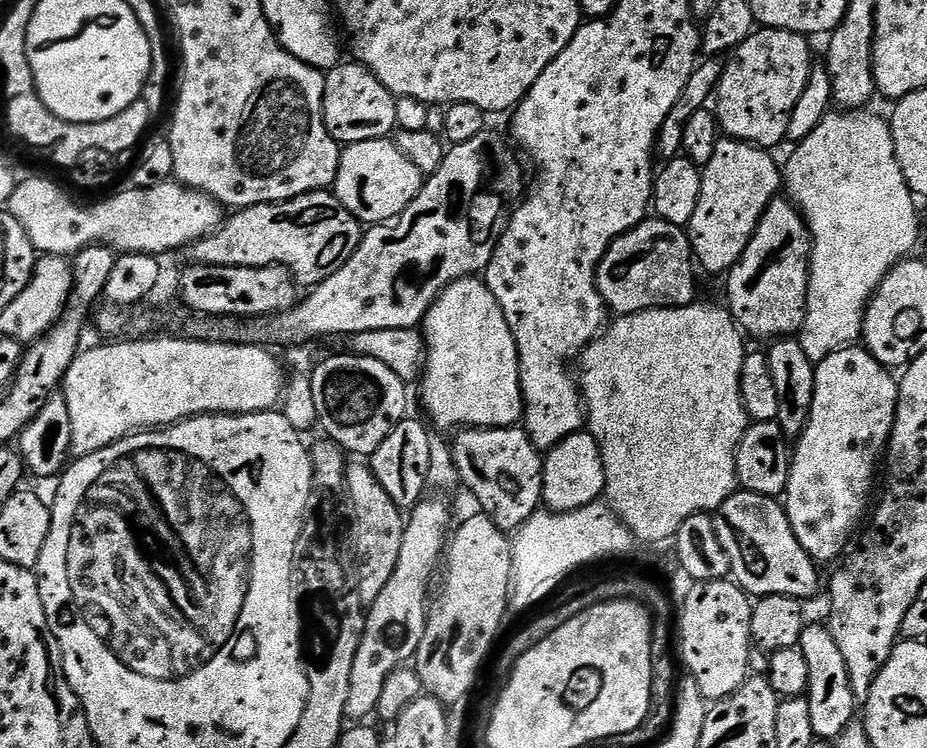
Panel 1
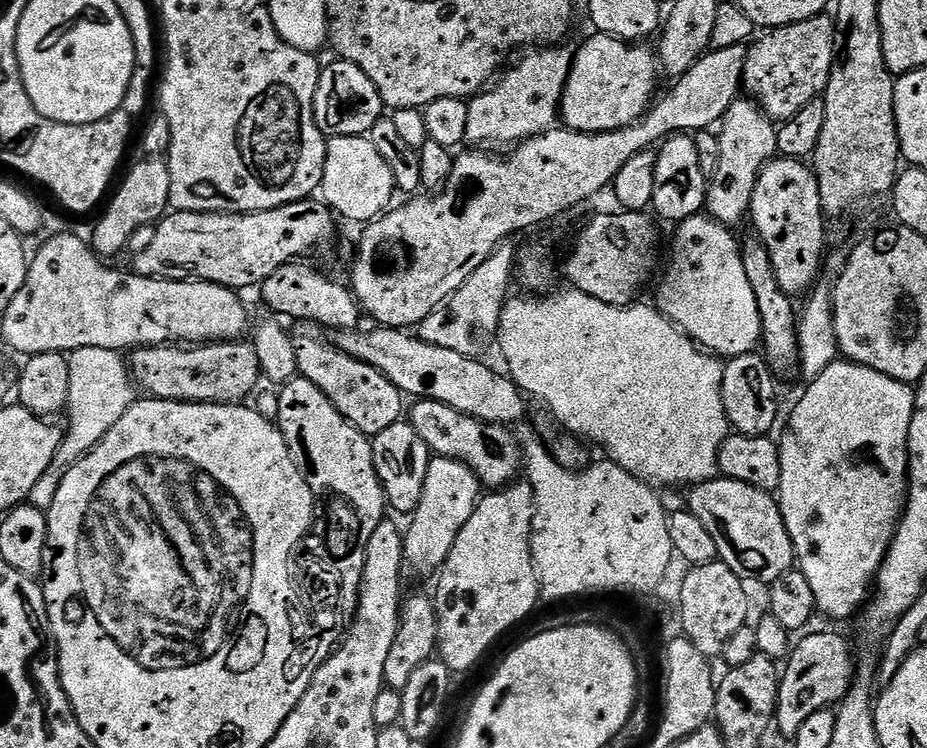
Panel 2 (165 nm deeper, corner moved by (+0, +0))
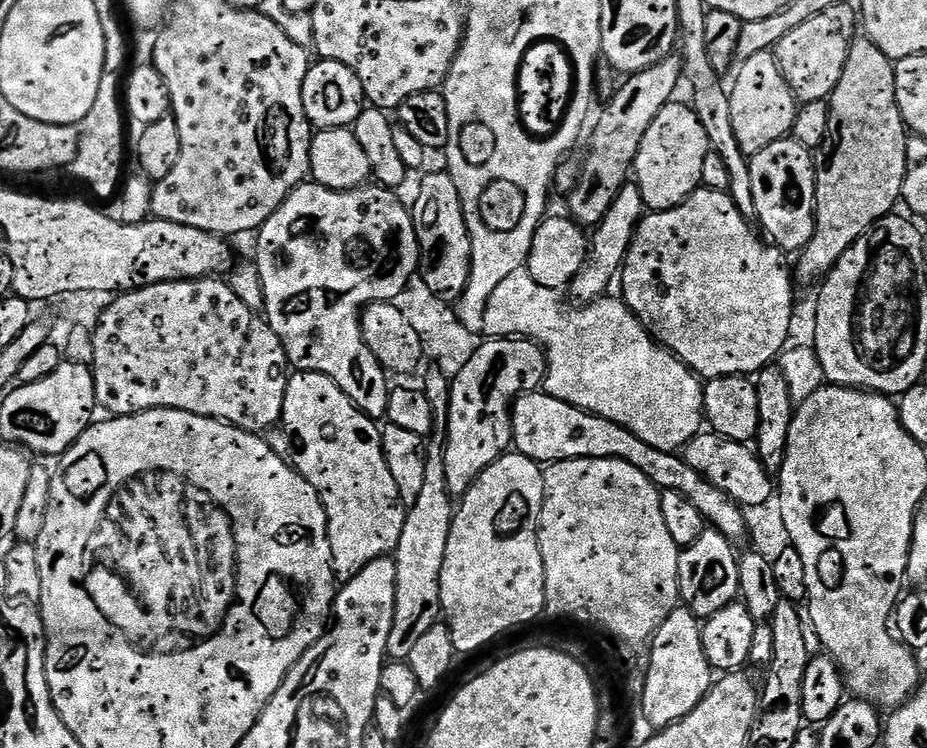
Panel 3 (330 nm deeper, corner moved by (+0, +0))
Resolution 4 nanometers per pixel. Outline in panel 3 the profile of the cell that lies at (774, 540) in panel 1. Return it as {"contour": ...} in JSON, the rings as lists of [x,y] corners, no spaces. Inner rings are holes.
{"contour":[[[543,390],[523,392],[512,403],[512,442],[515,451],[541,466],[557,464],[559,460],[625,460],[632,466],[638,466],[638,470],[655,482],[657,488],[686,494],[686,498],[698,506],[705,521],[729,540],[739,542],[748,536],[745,509],[698,474],[694,466],[685,462],[683,455],[655,449],[618,422],[560,401]]]}

